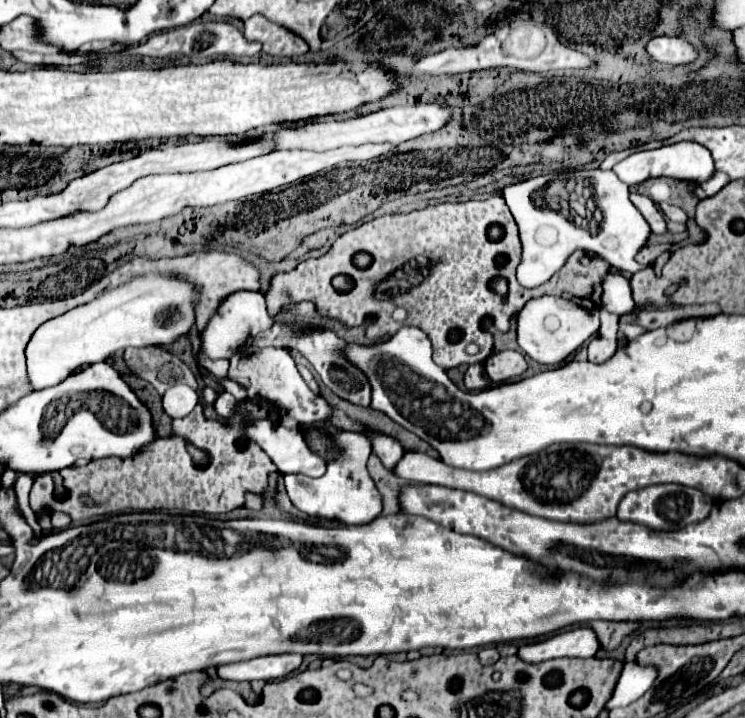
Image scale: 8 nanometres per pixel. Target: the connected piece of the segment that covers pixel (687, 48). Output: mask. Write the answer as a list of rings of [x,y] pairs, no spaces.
[[[654,36],[646,42],[646,52],[650,58],[662,64],[686,64],[696,58],[696,50],[680,38],[668,36]]]

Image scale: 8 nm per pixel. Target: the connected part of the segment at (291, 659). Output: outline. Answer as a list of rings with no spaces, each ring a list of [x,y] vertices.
[[[274,654],[260,656],[246,662],[234,662],[218,666],[218,676],[226,680],[265,680],[274,681],[288,676],[298,670],[302,664],[302,656],[298,654]]]

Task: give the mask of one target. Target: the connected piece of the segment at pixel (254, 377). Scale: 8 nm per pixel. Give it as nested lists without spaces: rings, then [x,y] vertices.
[[[250,348],[242,354],[236,354],[230,358],[230,370],[228,370],[228,378],[238,382],[240,386],[246,388],[248,398],[264,398],[268,400],[272,406],[276,406],[280,412],[286,412],[290,418],[294,418],[296,422],[304,424],[304,426],[314,426],[318,422],[328,422],[332,418],[332,406],[320,396],[314,394],[306,382],[302,380],[290,350],[286,348]]]

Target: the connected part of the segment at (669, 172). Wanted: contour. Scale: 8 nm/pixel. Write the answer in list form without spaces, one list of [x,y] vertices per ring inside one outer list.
[[[678,142],[678,144],[670,144],[670,146],[660,146],[656,150],[630,154],[622,162],[618,162],[612,170],[628,186],[640,184],[648,178],[660,178],[660,176],[702,184],[702,182],[710,180],[710,176],[714,176],[714,160],[712,160],[712,154],[698,142]]]

